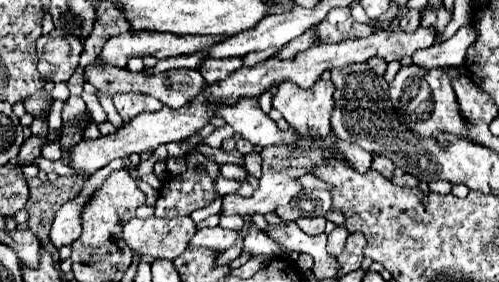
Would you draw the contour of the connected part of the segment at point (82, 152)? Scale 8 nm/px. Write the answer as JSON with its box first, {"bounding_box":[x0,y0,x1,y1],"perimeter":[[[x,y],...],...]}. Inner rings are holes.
{"bounding_box":[70,28,436,174],"perimeter":[[[402,28],[392,30],[392,32],[384,32],[384,30],[376,30],[366,38],[356,38],[356,40],[342,40],[336,44],[316,44],[306,52],[298,52],[296,58],[292,60],[282,60],[278,56],[272,56],[260,64],[254,66],[242,66],[240,70],[232,72],[228,78],[214,82],[214,84],[206,84],[206,88],[198,94],[198,98],[194,98],[190,104],[174,110],[174,108],[162,108],[158,112],[144,112],[140,116],[136,116],[130,124],[126,124],[124,128],[116,130],[110,136],[100,136],[96,140],[82,140],[80,144],[76,144],[70,150],[70,168],[74,170],[84,170],[88,174],[94,174],[96,170],[100,170],[102,166],[106,166],[110,160],[114,158],[124,158],[130,154],[142,154],[146,150],[156,150],[160,144],[168,144],[168,142],[180,142],[186,140],[188,136],[200,132],[210,118],[214,118],[216,114],[216,106],[232,106],[236,104],[240,98],[260,98],[264,92],[274,90],[278,84],[282,82],[292,82],[300,88],[312,88],[312,84],[322,76],[324,70],[332,70],[336,66],[348,66],[348,64],[356,64],[356,62],[368,62],[370,58],[378,56],[384,58],[386,62],[392,60],[402,60],[404,56],[412,56],[416,50],[422,48],[430,48],[436,42],[436,32],[434,28],[418,28],[414,32],[402,32]]]}

